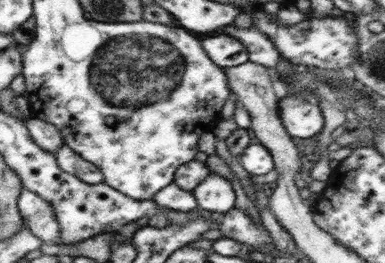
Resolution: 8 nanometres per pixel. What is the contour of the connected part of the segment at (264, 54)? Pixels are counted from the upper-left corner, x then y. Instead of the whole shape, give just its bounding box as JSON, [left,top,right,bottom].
[220,25,281,69]

